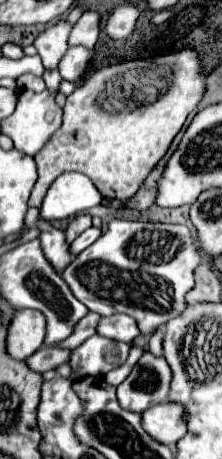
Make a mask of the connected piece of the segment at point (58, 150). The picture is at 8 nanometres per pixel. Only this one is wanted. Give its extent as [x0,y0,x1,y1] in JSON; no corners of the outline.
[28,48,204,208]

